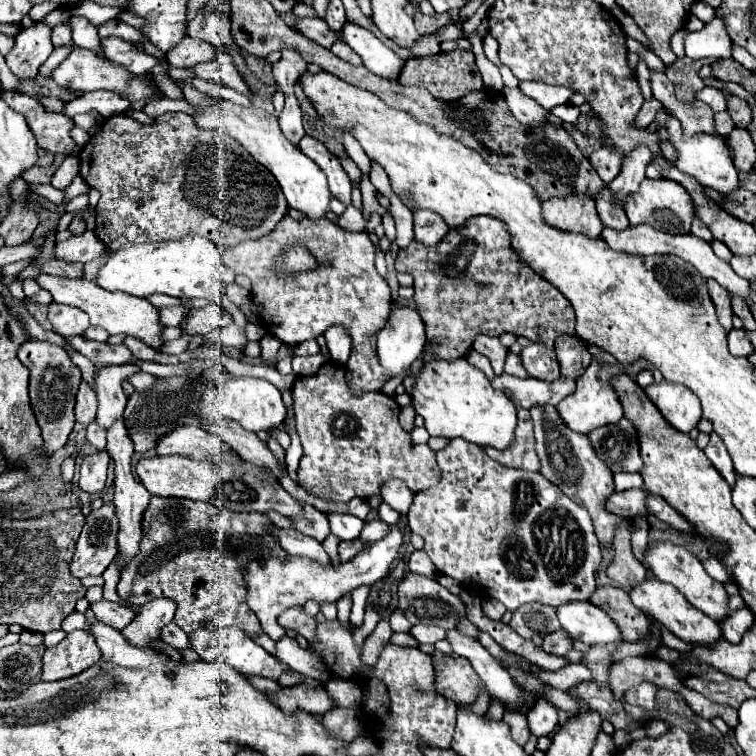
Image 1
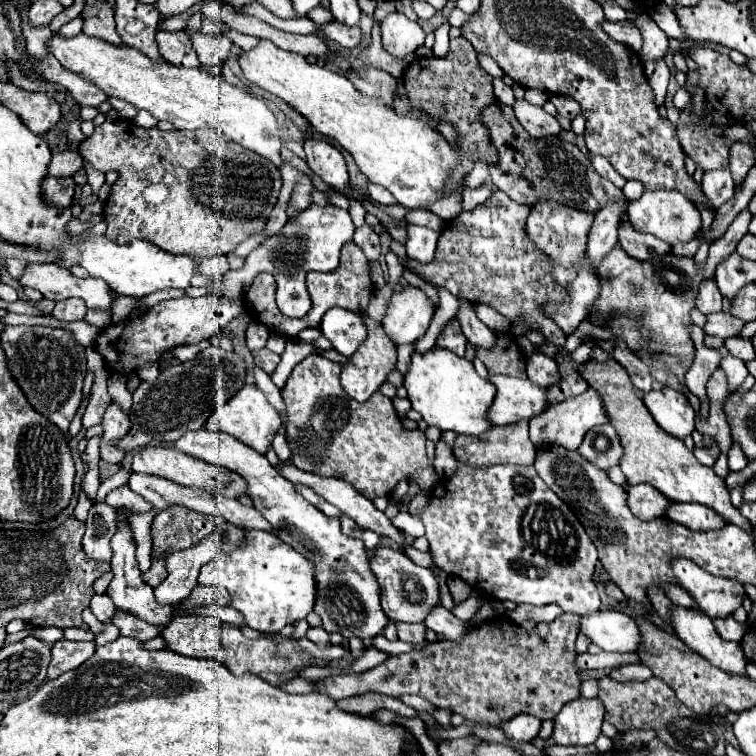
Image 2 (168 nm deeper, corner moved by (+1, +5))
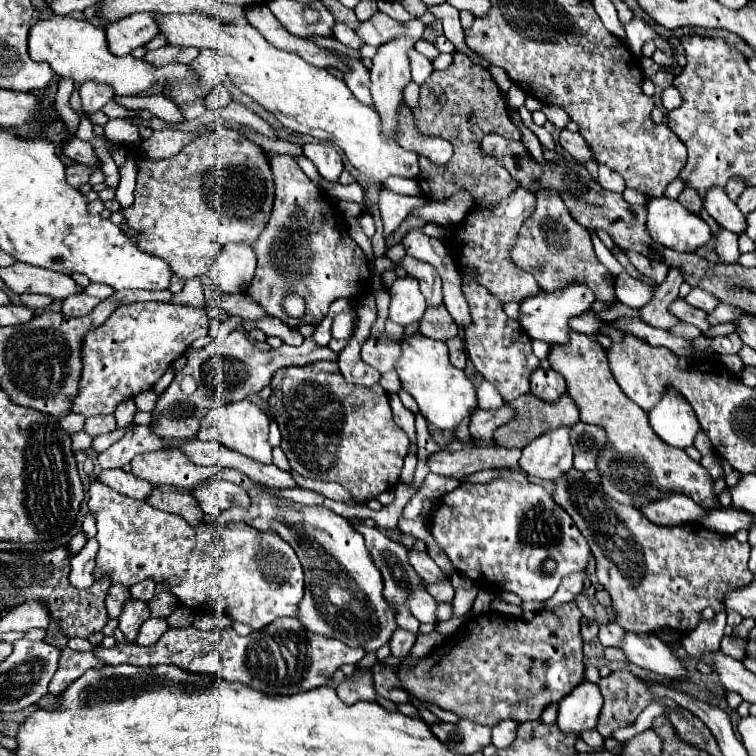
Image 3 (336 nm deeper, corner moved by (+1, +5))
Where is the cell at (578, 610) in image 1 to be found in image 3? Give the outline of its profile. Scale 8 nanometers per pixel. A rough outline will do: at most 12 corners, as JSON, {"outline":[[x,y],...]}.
{"outline":[[624,632],[628,662],[672,680],[688,672],[656,634]]}

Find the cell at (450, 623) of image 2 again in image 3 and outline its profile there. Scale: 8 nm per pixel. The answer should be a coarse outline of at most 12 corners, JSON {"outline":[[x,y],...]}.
{"outline":[[426,588],[408,596],[410,612],[426,624],[436,624],[438,602]]}

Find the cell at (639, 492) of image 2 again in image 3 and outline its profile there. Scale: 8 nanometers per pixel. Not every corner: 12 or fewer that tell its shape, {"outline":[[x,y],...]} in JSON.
{"outline":[[682,494],[648,502],[640,512],[654,524],[680,526],[706,514]]}

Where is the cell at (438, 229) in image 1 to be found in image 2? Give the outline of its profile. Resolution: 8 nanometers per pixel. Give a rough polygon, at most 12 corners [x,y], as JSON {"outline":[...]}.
{"outline":[[408,226],[406,254],[432,262],[438,232]]}

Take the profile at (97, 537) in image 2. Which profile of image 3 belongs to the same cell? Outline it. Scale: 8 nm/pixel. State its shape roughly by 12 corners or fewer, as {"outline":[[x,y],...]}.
{"outline":[[96,538],[72,558],[70,584],[90,588],[96,566]]}

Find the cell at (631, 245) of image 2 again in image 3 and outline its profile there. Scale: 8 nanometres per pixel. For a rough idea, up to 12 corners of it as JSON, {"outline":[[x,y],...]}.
{"outline":[[626,250],[638,274],[656,284],[666,280],[669,267],[660,260],[648,260],[642,254]]}

